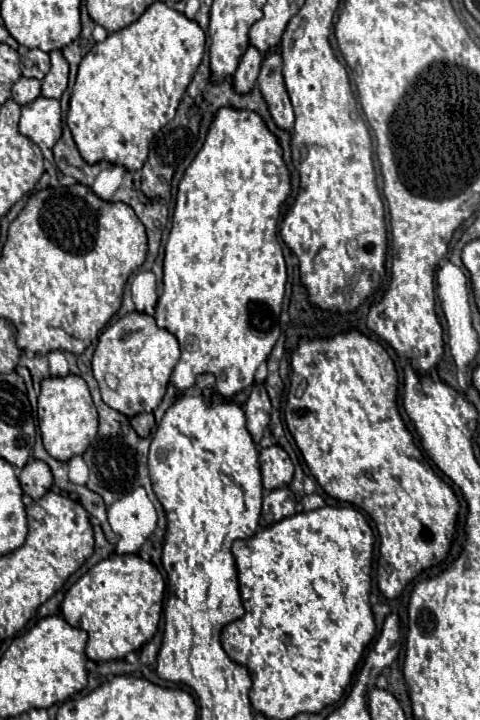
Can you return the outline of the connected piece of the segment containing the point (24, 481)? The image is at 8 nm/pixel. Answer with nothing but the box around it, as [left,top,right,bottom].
[19,459,53,501]

